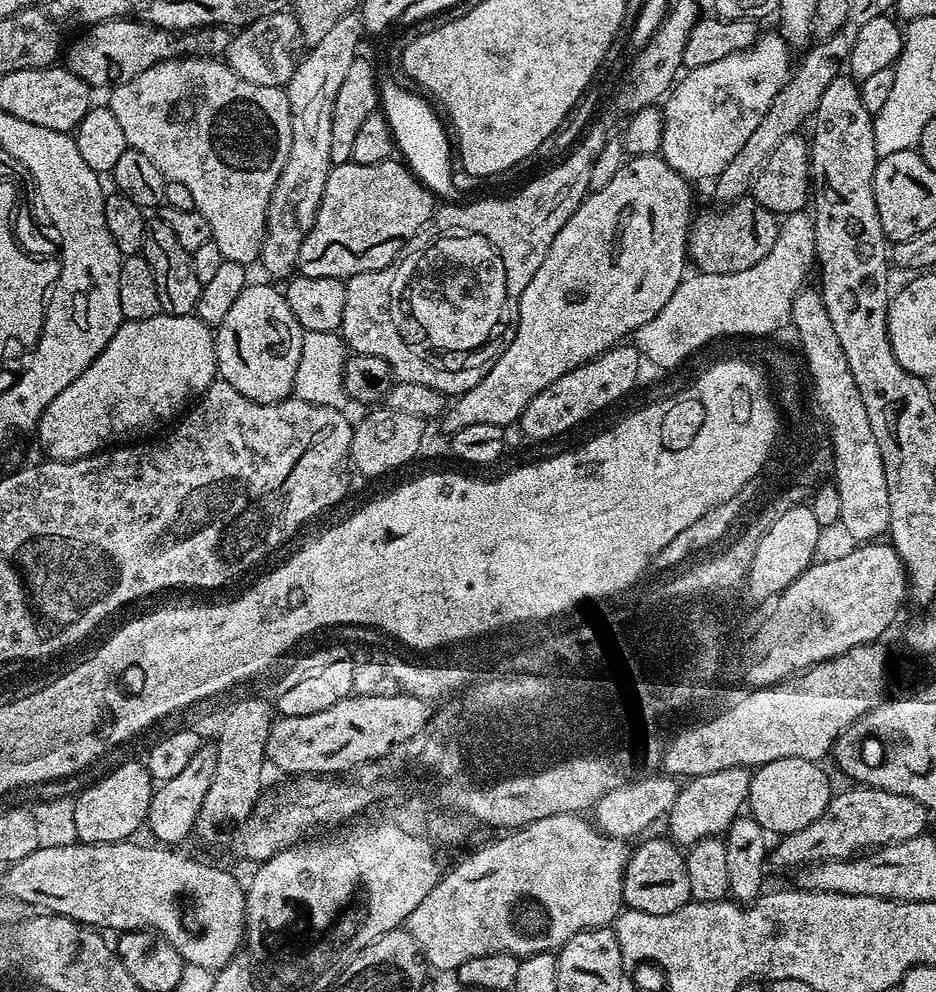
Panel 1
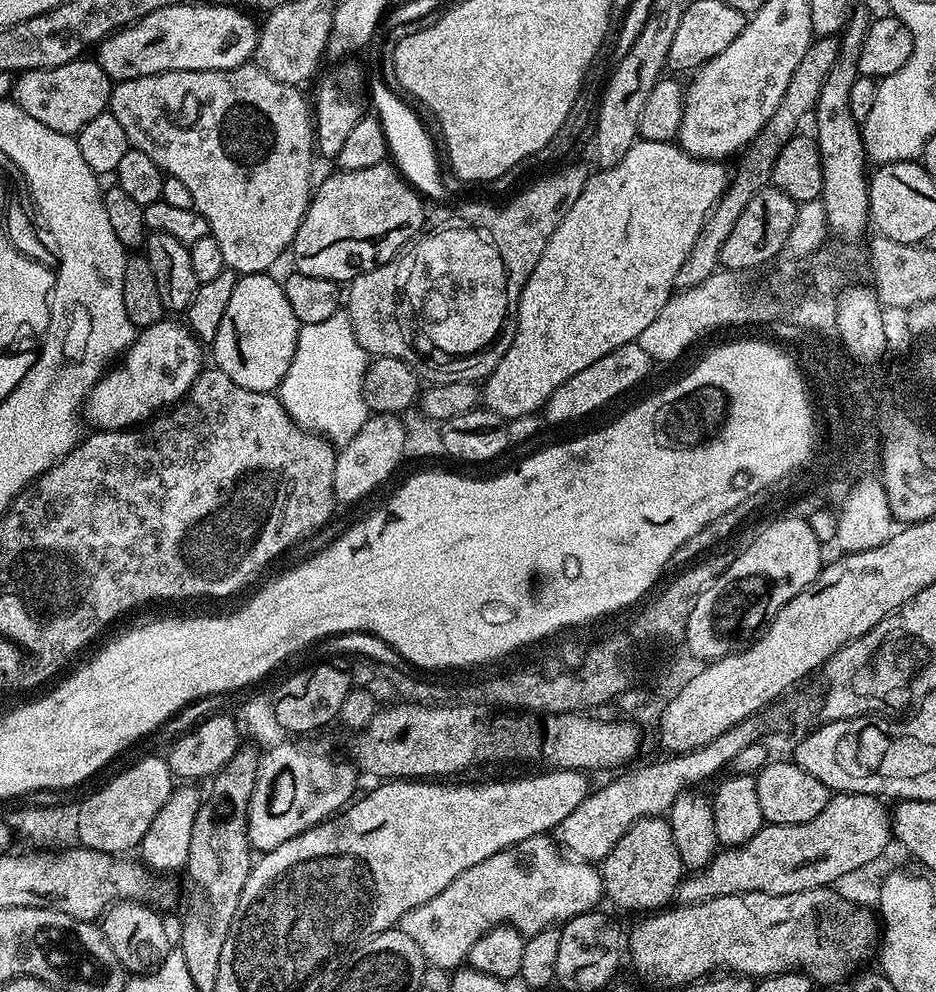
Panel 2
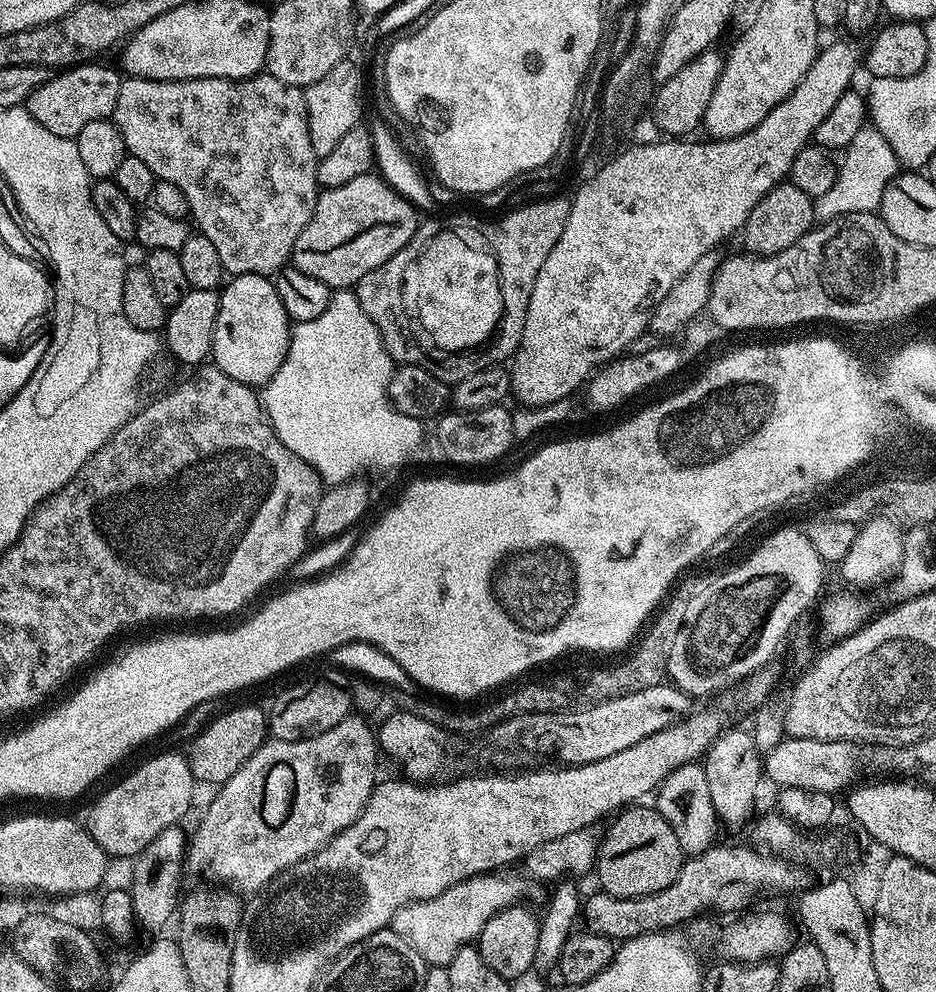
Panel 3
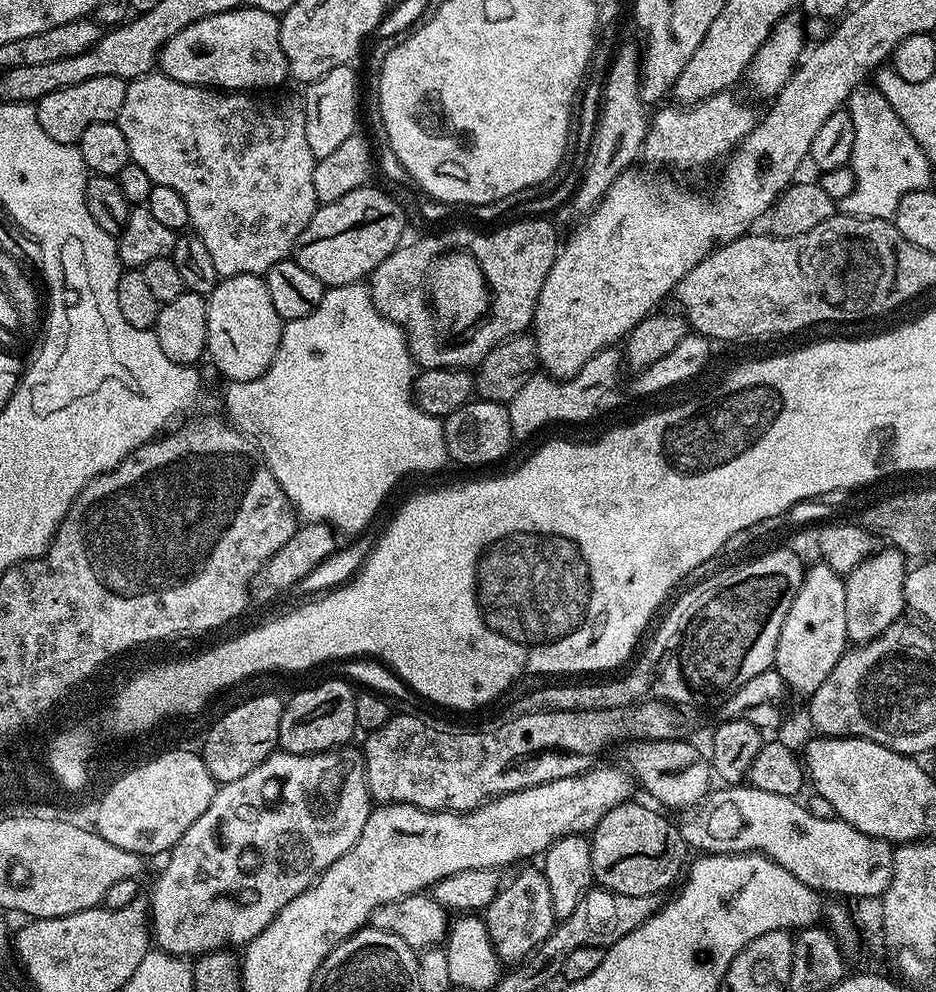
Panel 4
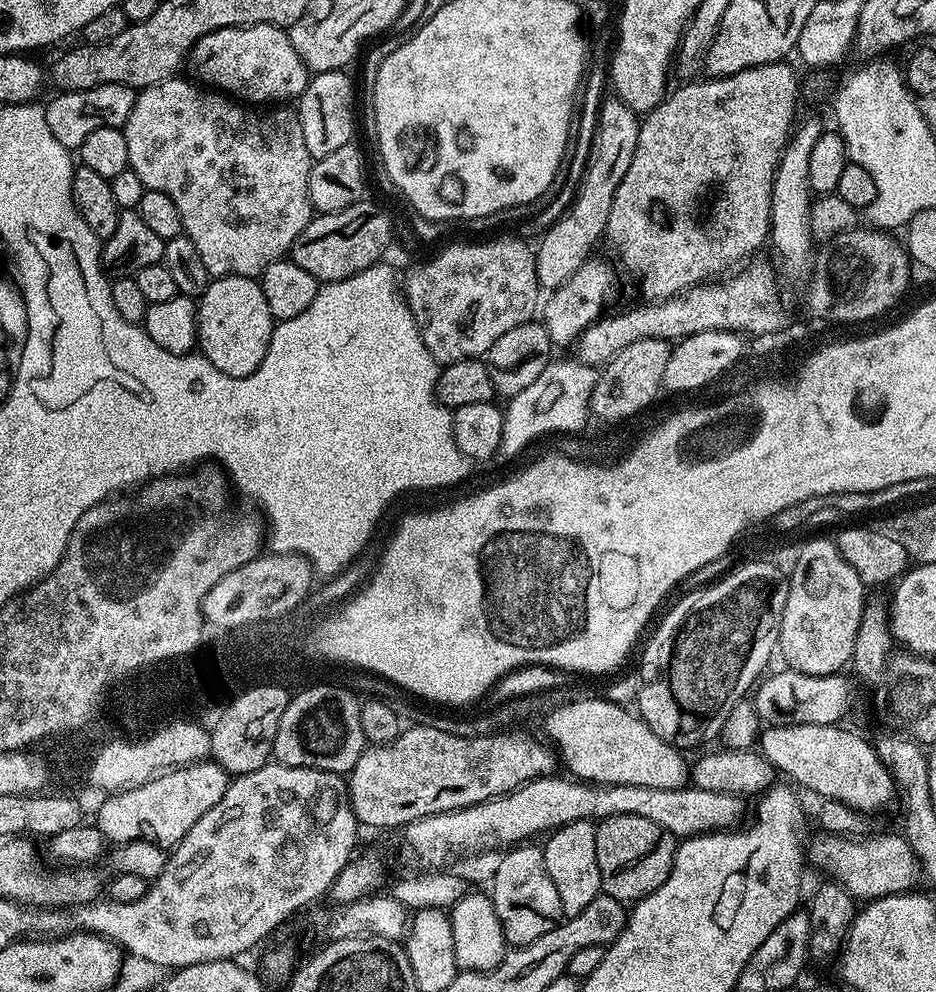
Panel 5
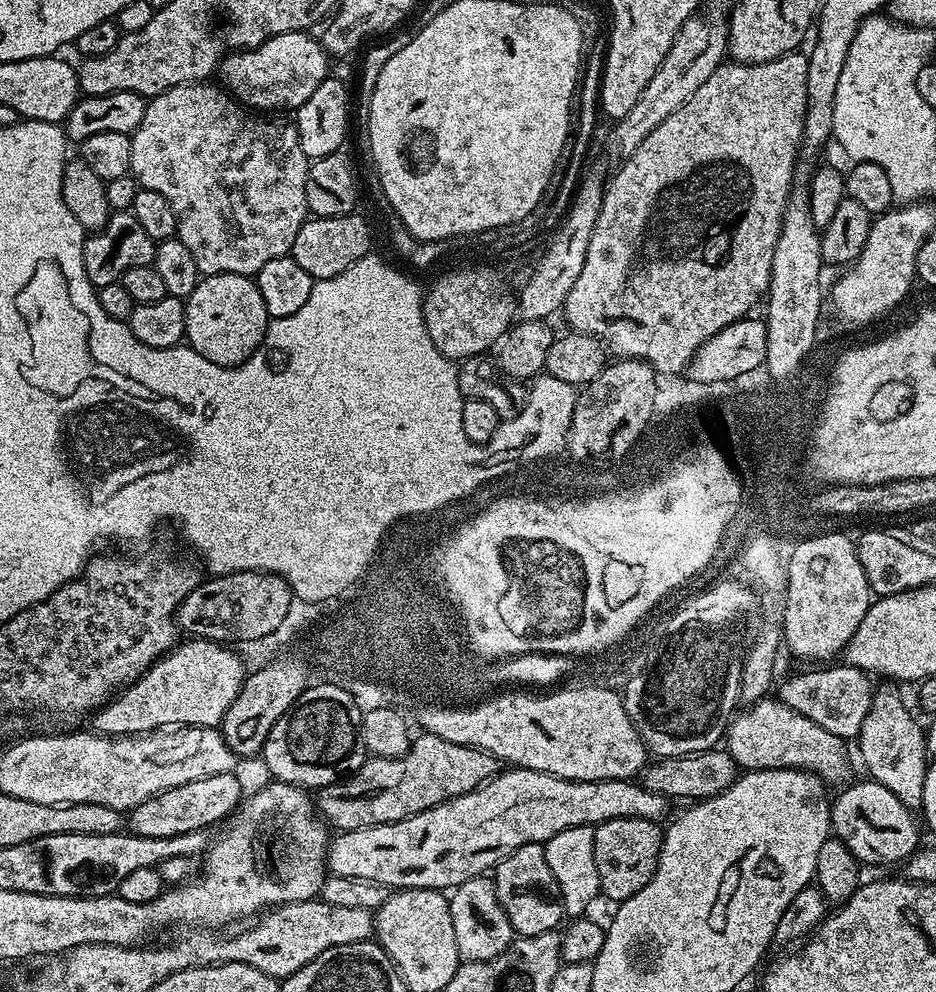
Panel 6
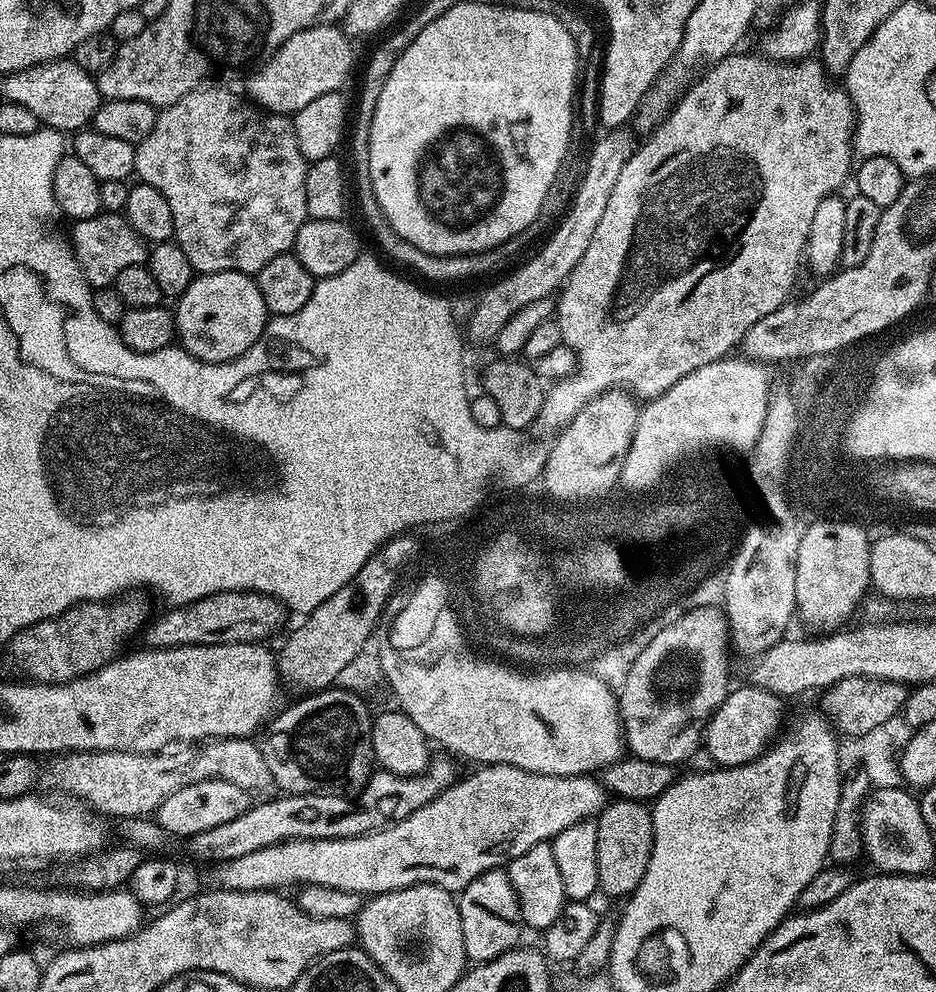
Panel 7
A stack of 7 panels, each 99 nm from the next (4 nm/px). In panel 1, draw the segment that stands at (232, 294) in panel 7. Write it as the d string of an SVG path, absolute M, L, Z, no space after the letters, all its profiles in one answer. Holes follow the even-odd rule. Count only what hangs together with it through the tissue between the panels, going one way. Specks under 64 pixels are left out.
M249 283L214 332L219 379L234 386L238 394L259 404L288 400L294 392L294 378L298 374L305 335L279 287Z

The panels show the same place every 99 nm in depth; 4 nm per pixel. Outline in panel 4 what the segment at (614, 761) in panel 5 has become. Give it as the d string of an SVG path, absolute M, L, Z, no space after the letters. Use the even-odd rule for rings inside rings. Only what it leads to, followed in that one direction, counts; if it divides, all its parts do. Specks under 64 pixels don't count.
M687 739L679 740L633 740L627 745L626 768L640 784L657 800L657 805L679 810L691 810L708 795L714 784L714 773L707 755L704 756Z

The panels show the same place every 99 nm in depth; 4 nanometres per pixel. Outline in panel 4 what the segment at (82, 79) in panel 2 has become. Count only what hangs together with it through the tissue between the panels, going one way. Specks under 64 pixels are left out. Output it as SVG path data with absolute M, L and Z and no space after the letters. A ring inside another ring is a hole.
M86 78L86 82L78 82L78 86L66 86L66 90L54 90L54 94L46 94L35 101L34 107L38 114L38 123L54 142L76 144L82 138L82 130L94 126L98 122L115 122L122 110L122 101L126 99L126 81L122 78Z

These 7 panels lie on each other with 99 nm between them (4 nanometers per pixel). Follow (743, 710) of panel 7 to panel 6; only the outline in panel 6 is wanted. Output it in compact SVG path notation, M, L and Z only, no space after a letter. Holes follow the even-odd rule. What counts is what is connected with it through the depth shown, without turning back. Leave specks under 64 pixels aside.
M765 698L756 704L747 705L743 710L737 711L726 724L726 750L741 769L757 772L763 768L801 768L803 772L813 772L825 782L847 778L848 756L844 753L845 741L830 734L830 730L822 730L822 726L810 722L810 718L802 718L798 710L786 706L778 698Z

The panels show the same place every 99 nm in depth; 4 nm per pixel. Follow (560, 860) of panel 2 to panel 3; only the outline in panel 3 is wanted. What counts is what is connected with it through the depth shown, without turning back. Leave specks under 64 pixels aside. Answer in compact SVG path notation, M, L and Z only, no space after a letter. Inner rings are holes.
M504 874L472 876L461 884L450 886L434 898L402 906L392 916L391 931L410 942L425 965L446 966L458 949L471 945L479 937L482 926L486 926L491 916L525 899L523 875L500 875Z

